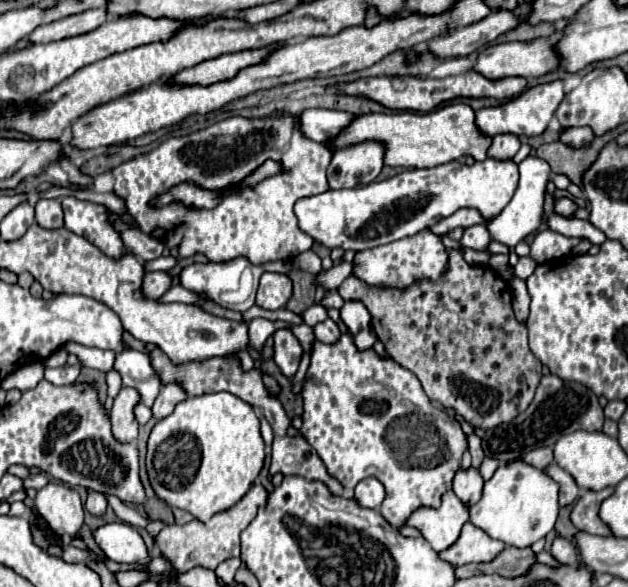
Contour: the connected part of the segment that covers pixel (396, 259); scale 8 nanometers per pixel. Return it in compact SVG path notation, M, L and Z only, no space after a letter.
M428 229L418 235L400 239L396 243L380 245L374 249L366 249L356 253L354 259L354 275L368 285L380 287L406 287L418 279L438 279L446 271L446 253L438 235L432 235Z

